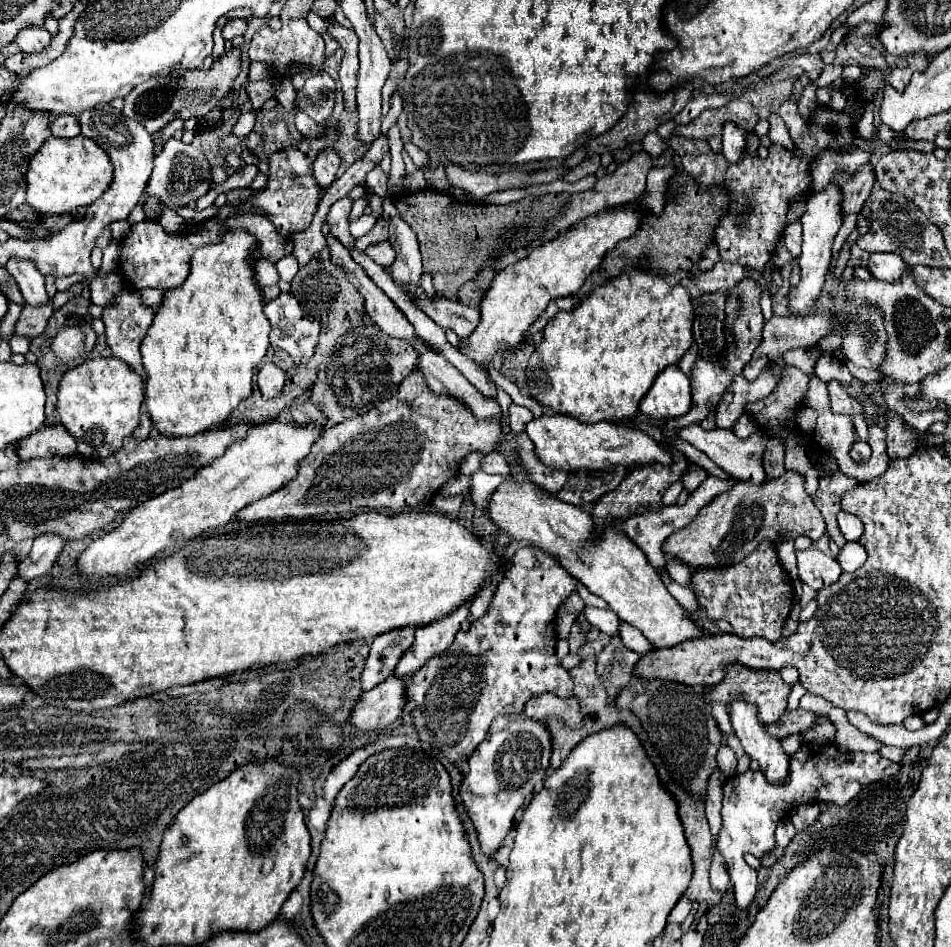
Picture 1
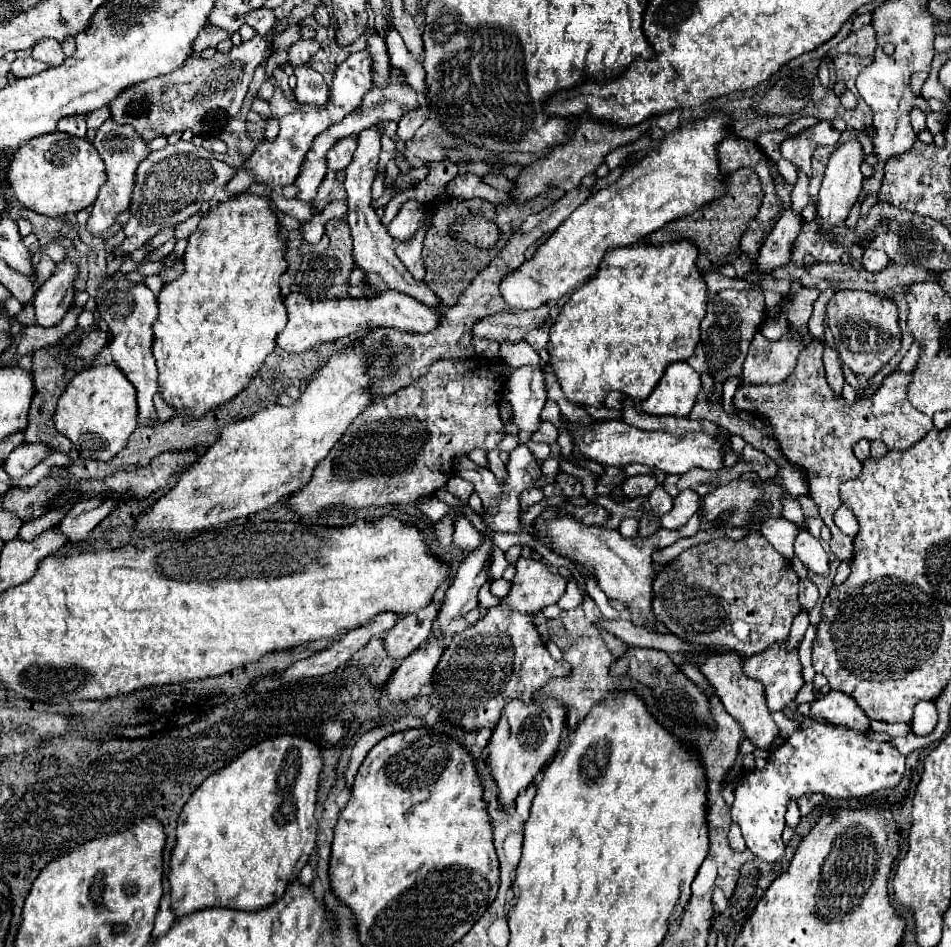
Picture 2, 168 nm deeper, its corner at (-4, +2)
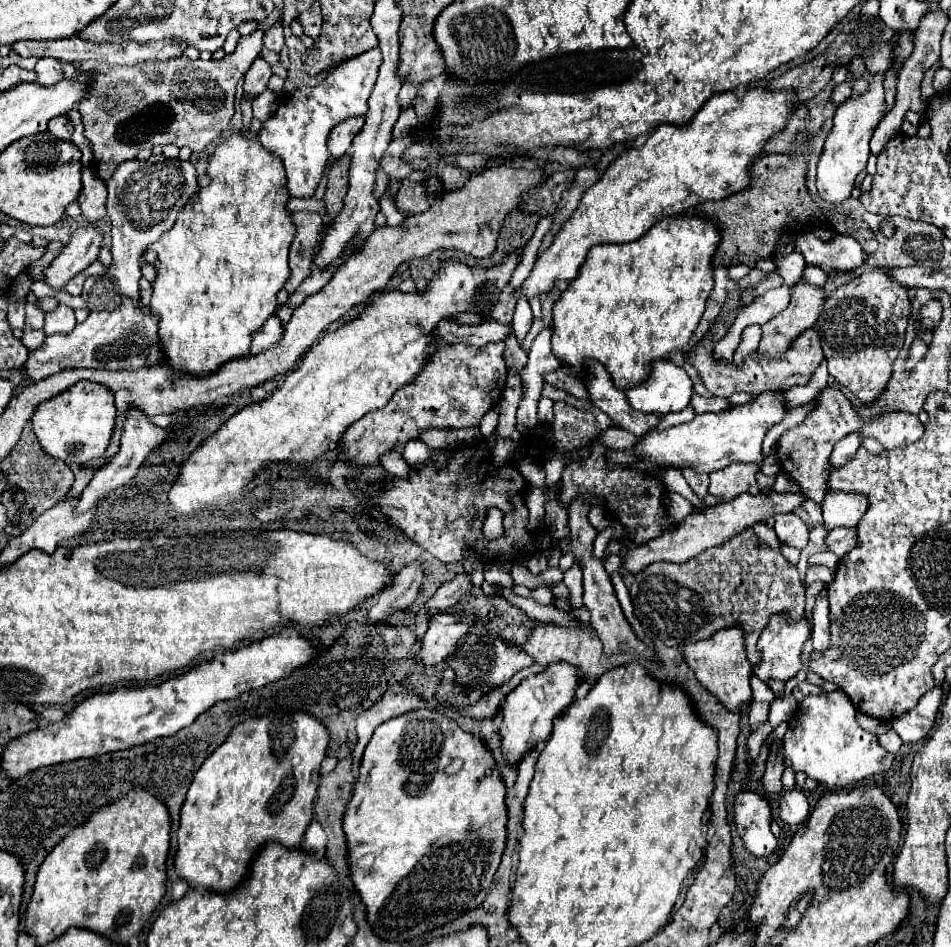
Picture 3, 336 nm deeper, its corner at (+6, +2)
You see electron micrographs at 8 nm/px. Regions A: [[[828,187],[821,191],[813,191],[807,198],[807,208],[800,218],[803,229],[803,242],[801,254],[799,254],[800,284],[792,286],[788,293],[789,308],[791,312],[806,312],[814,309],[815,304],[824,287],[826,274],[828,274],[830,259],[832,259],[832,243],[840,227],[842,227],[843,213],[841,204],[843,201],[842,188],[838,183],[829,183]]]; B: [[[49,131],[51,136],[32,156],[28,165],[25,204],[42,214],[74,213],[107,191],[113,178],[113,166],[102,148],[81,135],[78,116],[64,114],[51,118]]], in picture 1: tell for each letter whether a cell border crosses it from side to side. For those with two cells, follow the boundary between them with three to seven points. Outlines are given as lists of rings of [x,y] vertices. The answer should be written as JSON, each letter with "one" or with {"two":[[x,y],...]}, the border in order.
{"A":"one","B":{"two":[[80,134],[72,137],[51,136]]}}

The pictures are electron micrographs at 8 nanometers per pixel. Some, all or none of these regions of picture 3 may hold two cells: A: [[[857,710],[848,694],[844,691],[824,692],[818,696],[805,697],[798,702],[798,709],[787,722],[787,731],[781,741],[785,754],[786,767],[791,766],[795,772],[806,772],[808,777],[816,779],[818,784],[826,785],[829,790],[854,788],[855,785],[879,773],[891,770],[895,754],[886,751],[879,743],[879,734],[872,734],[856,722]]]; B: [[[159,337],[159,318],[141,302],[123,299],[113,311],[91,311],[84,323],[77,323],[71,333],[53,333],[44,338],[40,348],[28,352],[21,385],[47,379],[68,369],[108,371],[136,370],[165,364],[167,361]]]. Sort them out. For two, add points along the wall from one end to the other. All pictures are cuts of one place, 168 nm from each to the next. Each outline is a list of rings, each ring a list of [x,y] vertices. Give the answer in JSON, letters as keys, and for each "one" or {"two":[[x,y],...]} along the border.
{"A":"one","B":"one"}

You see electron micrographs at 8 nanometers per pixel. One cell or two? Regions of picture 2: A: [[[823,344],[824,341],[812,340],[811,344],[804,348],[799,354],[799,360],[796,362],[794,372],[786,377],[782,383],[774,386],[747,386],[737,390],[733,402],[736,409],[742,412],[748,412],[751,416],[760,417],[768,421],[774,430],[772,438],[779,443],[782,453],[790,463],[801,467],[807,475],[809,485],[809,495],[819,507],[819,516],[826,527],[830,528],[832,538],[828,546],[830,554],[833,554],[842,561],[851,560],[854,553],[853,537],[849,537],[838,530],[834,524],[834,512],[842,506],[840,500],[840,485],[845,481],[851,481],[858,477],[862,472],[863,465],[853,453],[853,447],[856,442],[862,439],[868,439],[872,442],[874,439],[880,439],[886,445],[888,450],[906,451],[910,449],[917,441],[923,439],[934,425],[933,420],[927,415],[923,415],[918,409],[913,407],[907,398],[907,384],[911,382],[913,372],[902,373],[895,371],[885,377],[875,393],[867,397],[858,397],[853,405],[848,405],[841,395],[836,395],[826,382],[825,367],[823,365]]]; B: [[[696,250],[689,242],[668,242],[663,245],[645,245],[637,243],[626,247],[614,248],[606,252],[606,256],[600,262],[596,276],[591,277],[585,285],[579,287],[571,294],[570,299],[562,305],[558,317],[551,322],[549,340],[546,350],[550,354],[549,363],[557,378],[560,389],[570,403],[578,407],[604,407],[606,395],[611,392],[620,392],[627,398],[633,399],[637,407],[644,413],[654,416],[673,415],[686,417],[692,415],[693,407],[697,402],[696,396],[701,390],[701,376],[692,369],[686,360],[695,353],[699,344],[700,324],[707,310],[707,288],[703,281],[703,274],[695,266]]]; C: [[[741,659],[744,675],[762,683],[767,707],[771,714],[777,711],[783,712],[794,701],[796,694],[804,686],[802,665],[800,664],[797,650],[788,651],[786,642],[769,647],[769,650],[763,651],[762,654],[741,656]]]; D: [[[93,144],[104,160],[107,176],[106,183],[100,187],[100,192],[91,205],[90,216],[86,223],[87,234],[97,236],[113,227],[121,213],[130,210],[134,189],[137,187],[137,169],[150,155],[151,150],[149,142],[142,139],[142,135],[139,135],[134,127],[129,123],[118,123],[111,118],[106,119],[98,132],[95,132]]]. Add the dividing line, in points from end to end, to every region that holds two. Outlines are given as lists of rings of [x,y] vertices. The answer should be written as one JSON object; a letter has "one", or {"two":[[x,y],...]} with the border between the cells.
{"A":"one","B":{"two":[[685,361],[676,360],[672,362],[665,369],[649,395],[637,403]]},"C":"one","D":"one"}

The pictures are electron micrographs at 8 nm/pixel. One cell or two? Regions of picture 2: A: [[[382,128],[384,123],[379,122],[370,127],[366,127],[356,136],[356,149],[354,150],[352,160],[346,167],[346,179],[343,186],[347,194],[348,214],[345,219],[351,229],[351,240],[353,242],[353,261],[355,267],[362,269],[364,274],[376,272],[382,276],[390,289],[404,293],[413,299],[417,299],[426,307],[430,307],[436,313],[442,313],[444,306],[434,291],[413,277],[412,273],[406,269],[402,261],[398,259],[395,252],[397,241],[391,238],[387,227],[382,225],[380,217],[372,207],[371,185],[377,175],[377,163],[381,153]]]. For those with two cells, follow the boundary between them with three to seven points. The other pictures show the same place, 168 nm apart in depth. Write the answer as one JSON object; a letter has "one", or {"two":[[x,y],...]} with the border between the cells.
{"A":"one"}

